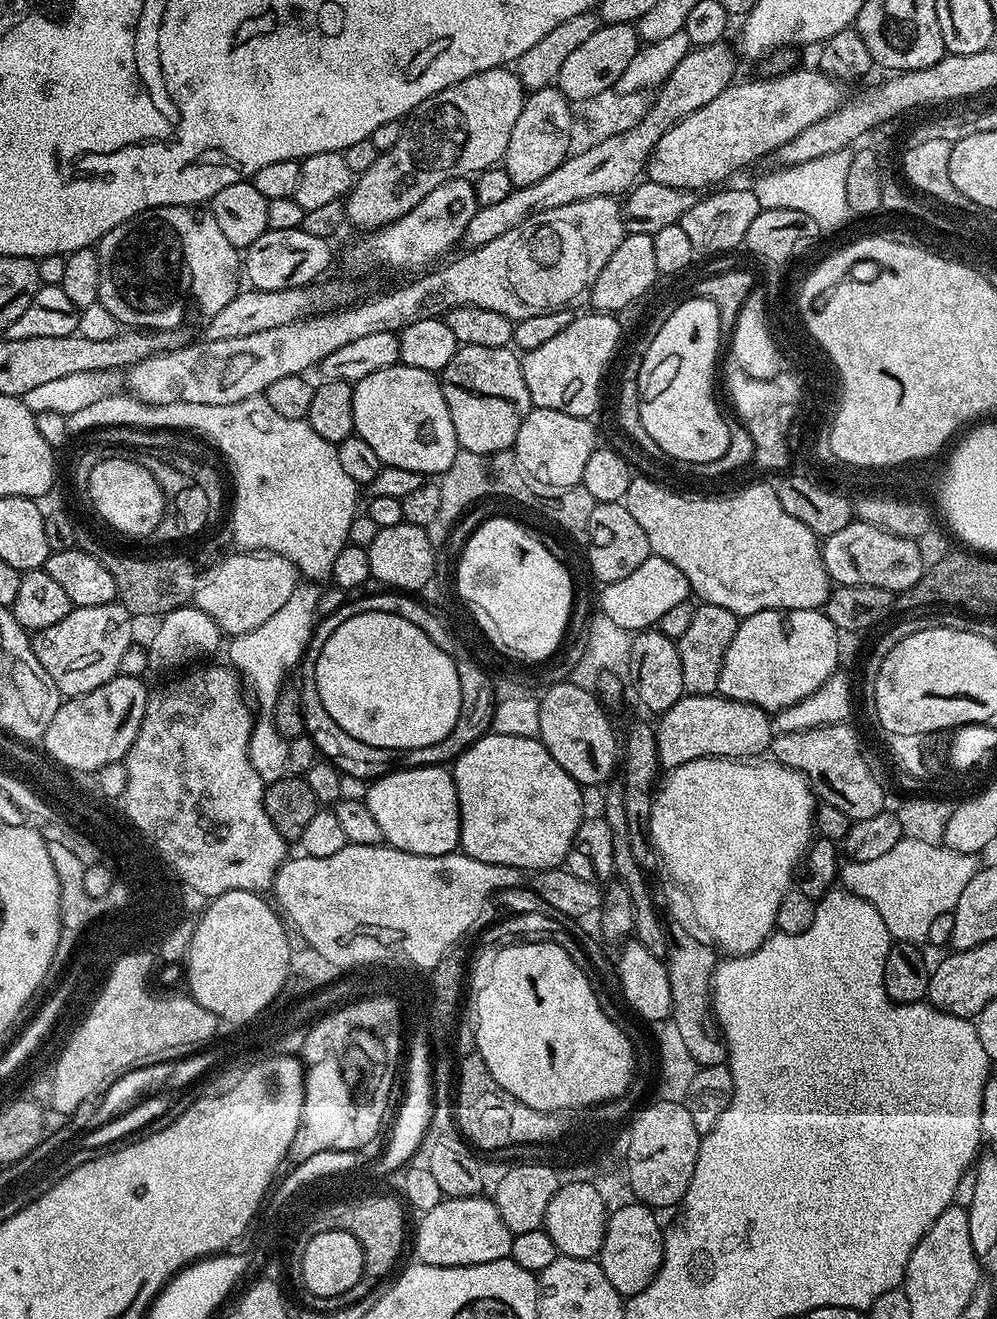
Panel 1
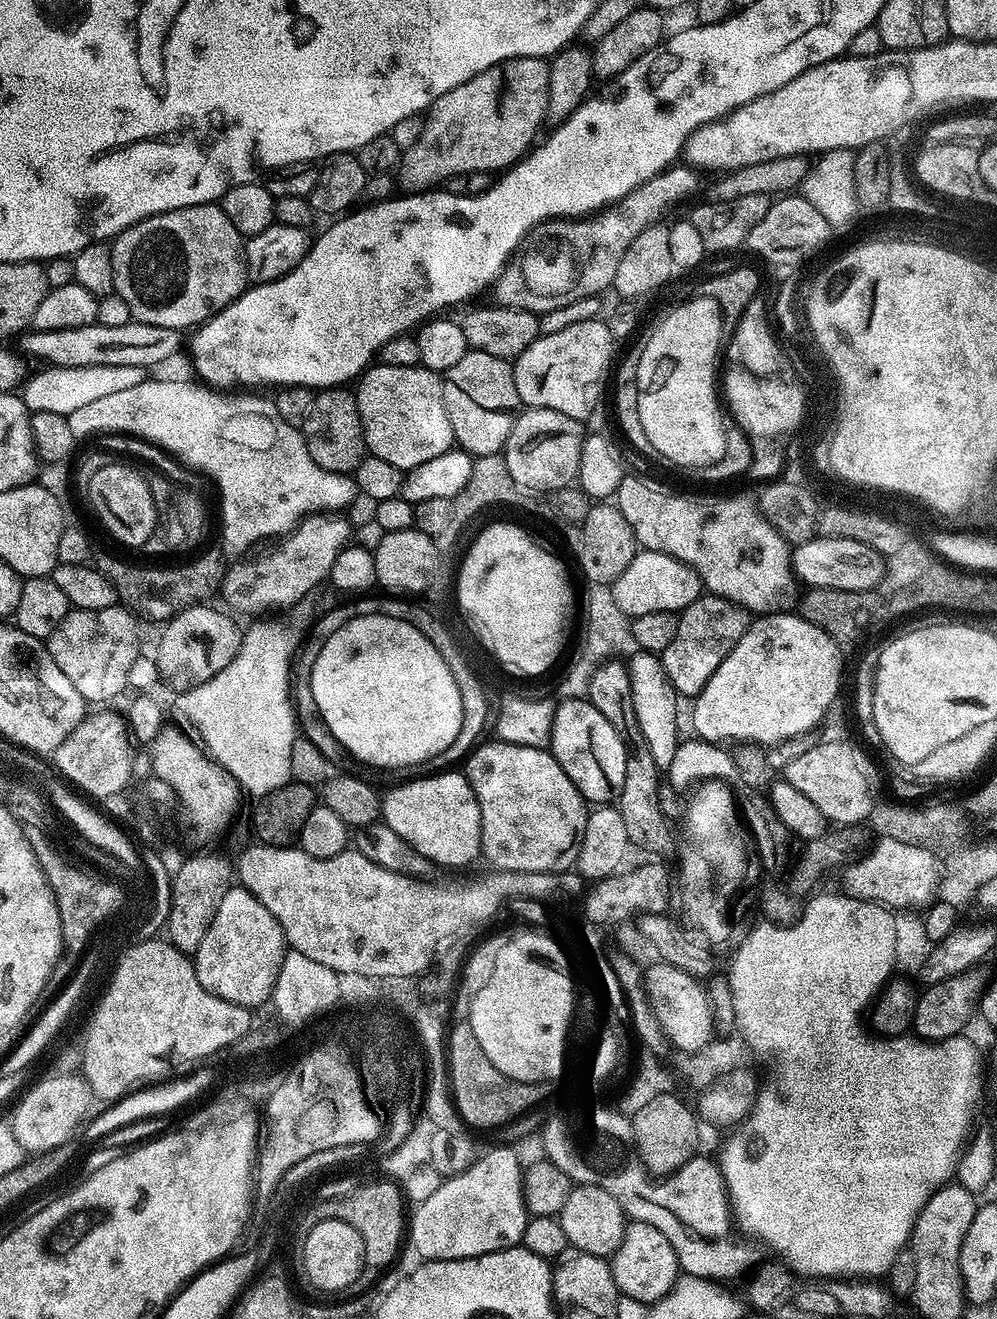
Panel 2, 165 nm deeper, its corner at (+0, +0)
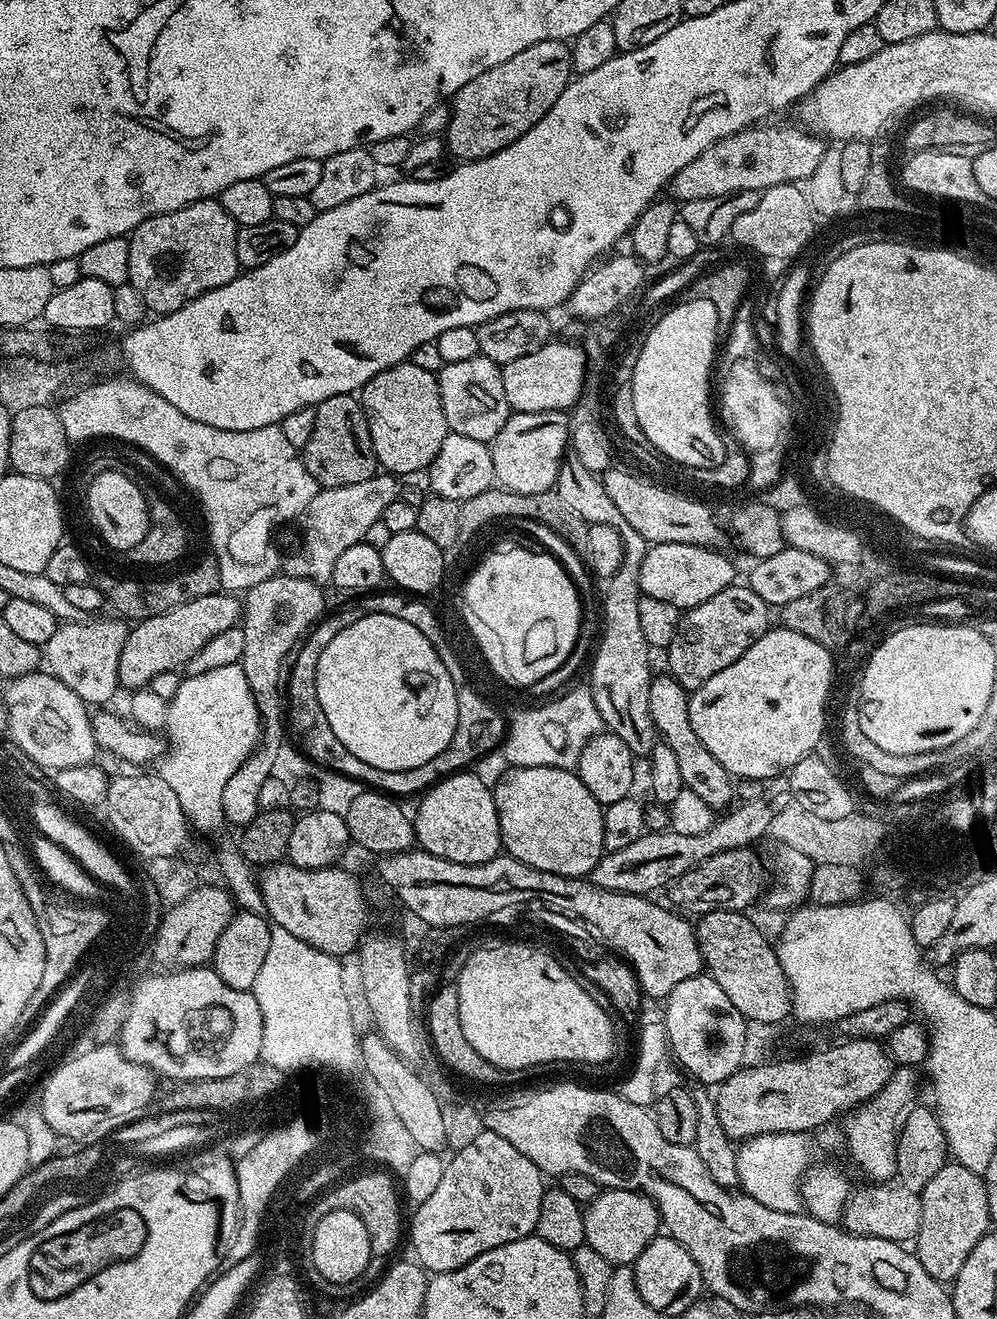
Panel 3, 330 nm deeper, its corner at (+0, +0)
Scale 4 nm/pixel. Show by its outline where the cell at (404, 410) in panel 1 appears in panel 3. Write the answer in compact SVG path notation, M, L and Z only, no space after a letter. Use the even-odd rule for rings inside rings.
M410 362L395 364L392 368L382 370L382 374L370 378L370 382L364 384L358 399L363 404L368 419L377 465L392 474L423 473L438 454L438 450L442 450L442 442L449 434L446 414L442 414L440 381L437 373L421 370L419 366L414 366Z

